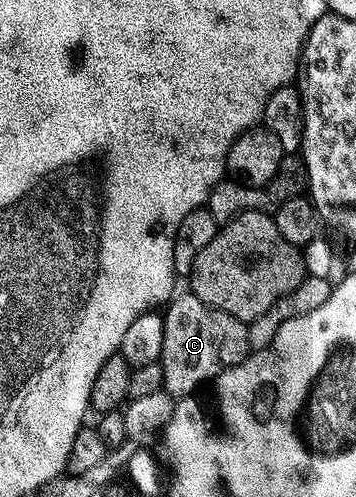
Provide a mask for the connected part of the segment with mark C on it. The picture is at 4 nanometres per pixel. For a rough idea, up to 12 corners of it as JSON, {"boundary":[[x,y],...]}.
{"boundary":[[176,293],[162,311],[163,389],[178,400],[241,364],[247,323]]}

